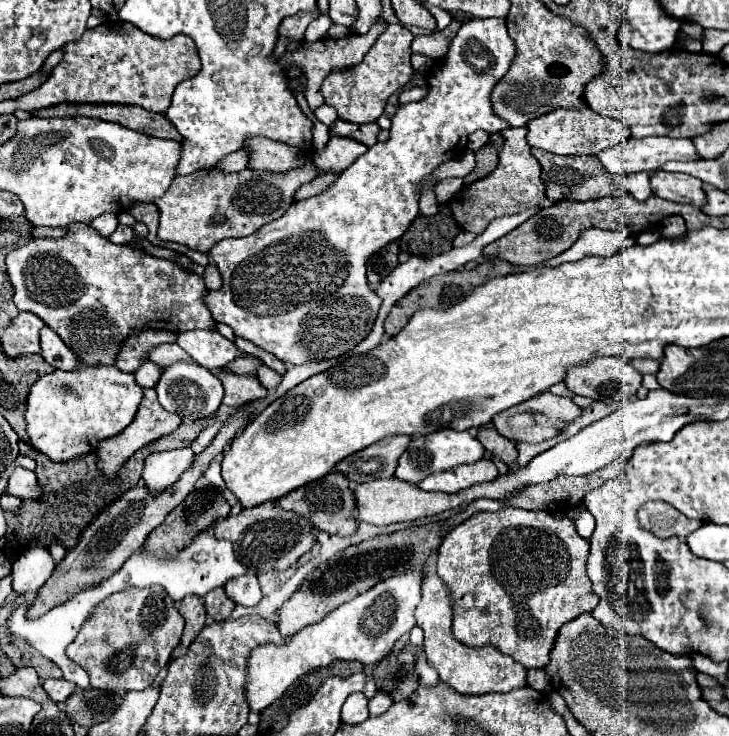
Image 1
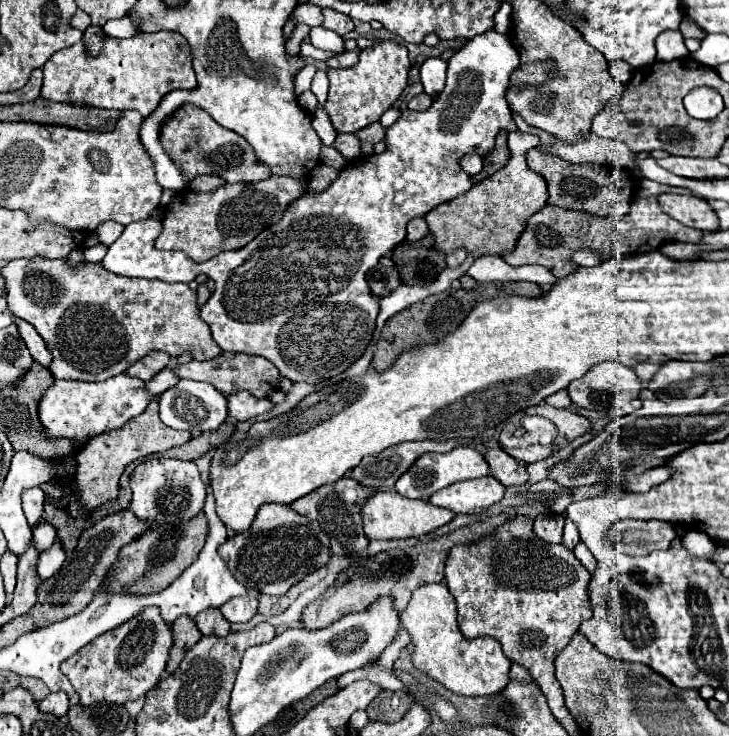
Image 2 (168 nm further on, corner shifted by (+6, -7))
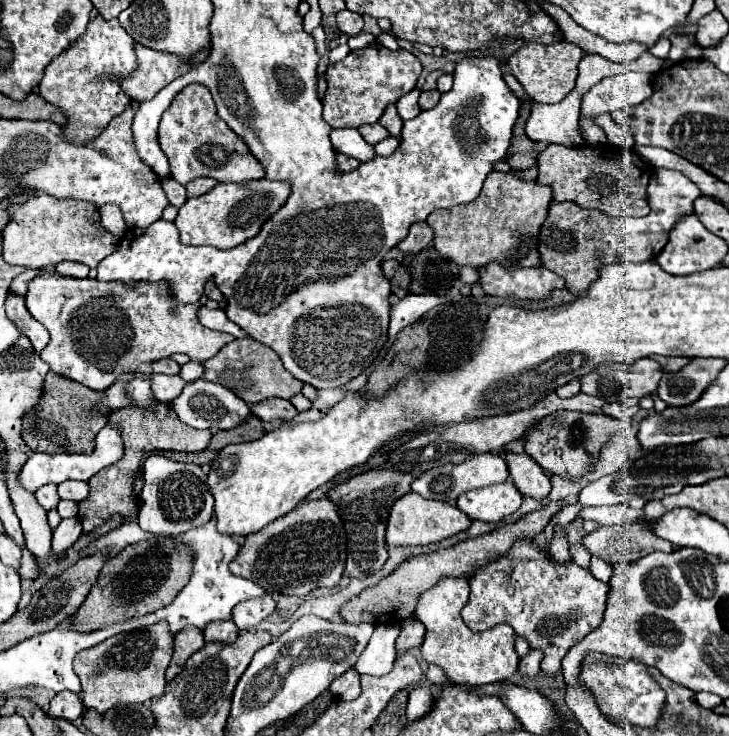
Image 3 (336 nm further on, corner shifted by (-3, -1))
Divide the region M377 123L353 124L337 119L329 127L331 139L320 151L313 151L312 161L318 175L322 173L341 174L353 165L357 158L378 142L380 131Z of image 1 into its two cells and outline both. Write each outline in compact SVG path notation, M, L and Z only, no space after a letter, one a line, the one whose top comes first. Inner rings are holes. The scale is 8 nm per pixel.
M337 119L329 127L329 134L333 136L342 136L347 139L356 140L370 147L378 142L377 135L380 131L377 123L353 124L352 122Z
M333 136L323 150L313 151L312 161L318 175L322 175L322 173L339 175L367 151L368 147L361 142L342 136Z

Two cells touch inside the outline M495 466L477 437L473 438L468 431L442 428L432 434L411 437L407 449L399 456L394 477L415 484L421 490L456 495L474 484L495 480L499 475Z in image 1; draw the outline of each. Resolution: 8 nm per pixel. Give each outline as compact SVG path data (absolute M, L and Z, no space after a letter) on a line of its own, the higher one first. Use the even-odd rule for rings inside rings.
M442 428L432 434L411 437L407 449L403 451L402 456L399 456L394 477L417 485L418 482L424 480L424 477L430 476L434 472L451 470L461 464L472 464L477 460L482 460L484 456L487 456L486 450L477 437L473 438L468 431Z
M487 455L482 460L477 460L472 464L461 464L456 468L451 468L451 470L434 472L418 482L416 487L426 491L446 492L446 494L456 495L456 492L474 487L474 484L495 480L495 477L499 475L495 466L490 456Z

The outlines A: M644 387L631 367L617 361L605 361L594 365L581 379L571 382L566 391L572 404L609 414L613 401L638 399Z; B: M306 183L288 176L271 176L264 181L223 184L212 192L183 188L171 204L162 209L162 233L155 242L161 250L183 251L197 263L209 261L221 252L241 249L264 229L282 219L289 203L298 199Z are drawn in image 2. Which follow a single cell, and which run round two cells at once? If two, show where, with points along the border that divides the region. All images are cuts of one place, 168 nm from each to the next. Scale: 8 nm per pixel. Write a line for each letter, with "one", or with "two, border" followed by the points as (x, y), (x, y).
A: one
B: one

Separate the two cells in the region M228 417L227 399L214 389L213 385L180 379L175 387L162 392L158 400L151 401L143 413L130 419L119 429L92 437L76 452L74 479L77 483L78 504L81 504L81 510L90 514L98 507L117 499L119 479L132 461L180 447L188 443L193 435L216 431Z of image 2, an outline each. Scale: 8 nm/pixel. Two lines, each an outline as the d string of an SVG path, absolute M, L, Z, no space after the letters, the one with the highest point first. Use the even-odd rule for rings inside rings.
M180 379L175 387L167 389L158 396L160 419L166 427L173 430L189 431L193 435L216 431L229 417L228 402L225 395L219 393L210 383Z
M153 400L143 413L130 419L119 429L92 437L74 455L76 462L74 479L77 483L78 504L81 504L81 510L90 514L93 510L97 510L98 507L117 499L119 495L119 479L132 461L148 458L152 454L157 455L163 451L180 447L180 445L188 443L192 436L193 434L189 433L189 431L178 431L166 427L165 423L162 423L160 419L158 400Z

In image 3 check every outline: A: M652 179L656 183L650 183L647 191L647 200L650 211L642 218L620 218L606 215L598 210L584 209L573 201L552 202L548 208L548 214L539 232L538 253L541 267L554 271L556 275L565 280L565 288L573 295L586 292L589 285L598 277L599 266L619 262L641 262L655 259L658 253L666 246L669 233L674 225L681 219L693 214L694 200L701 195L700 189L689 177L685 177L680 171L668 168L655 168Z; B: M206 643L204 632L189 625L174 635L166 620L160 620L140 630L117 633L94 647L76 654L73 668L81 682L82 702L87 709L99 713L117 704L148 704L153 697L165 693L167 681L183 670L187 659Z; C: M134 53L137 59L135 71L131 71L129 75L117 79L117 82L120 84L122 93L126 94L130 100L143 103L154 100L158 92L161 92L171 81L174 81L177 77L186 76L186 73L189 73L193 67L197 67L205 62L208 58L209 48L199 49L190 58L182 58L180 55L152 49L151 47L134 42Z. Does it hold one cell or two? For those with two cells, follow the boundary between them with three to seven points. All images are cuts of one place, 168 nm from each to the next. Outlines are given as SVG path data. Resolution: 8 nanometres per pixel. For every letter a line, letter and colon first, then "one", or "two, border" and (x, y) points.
A: one
B: two, border (174, 635), (173, 652), (164, 674), (167, 680)
C: one

